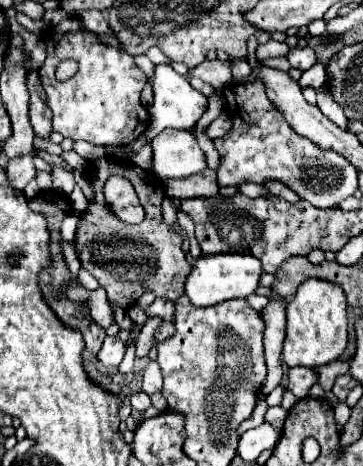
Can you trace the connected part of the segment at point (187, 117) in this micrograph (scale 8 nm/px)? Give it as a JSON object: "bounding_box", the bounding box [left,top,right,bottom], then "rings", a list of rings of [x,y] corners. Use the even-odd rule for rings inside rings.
{"bounding_box":[130,63,208,149],"rings":[[[168,63],[154,67],[154,77],[152,77],[150,85],[152,85],[152,93],[154,93],[154,103],[150,107],[150,125],[144,131],[144,135],[130,145],[132,149],[140,149],[144,143],[150,143],[166,127],[190,131],[196,125],[196,121],[202,117],[202,113],[206,111],[206,105],[208,105],[208,99],[200,91],[192,89],[188,79],[178,75]]]}

